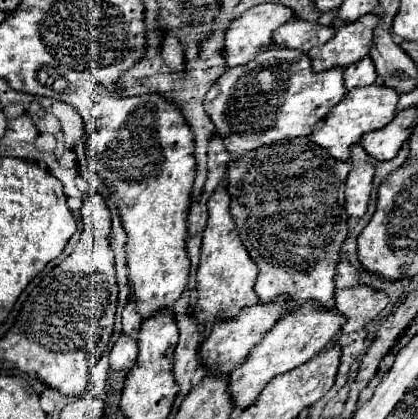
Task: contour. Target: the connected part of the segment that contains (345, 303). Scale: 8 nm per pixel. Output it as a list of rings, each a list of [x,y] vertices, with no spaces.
[[[357,285],[349,289],[335,291],[335,309],[345,315],[343,333],[355,333],[365,329],[371,321],[379,317],[379,313],[387,307],[389,297],[385,291],[371,289],[367,285]]]

